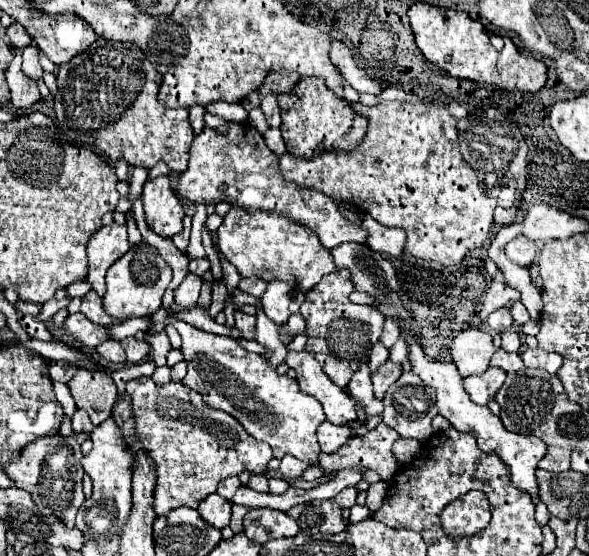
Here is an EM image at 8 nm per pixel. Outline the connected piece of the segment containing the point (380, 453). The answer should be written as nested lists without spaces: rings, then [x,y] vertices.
[[[380,423],[376,429],[368,431],[366,437],[354,437],[350,439],[342,449],[336,453],[322,453],[318,455],[318,465],[322,469],[322,475],[328,477],[334,471],[346,469],[346,467],[366,467],[376,471],[382,479],[392,479],[398,461],[390,453],[390,447],[398,439],[398,433],[390,429],[388,425]]]

